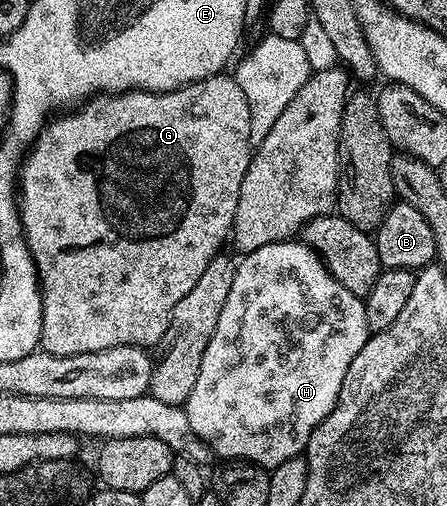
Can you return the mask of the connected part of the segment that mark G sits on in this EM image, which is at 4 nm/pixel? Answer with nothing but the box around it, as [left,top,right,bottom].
[17,74,252,357]

